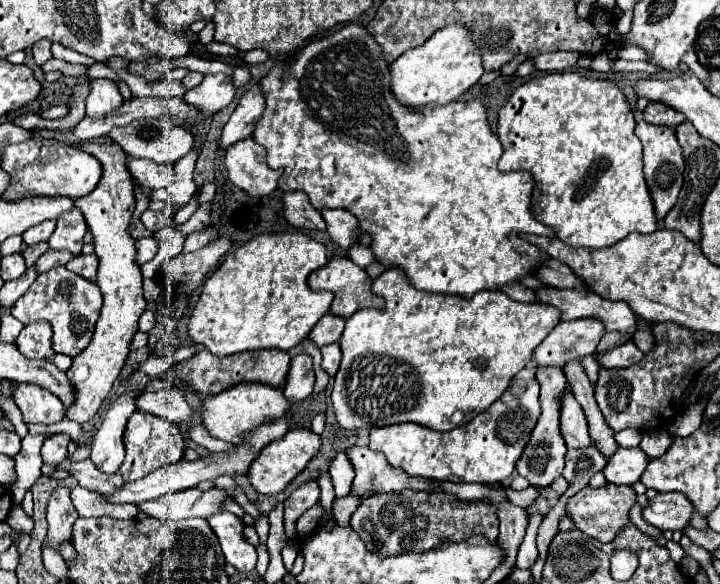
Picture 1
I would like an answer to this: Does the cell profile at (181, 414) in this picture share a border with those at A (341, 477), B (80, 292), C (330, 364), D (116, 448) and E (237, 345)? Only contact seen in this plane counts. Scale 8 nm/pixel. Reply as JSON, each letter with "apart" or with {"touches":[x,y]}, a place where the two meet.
{"A":"apart","B":"apart","C":"apart","D":{"touches":[134,402]},"E":"apart"}

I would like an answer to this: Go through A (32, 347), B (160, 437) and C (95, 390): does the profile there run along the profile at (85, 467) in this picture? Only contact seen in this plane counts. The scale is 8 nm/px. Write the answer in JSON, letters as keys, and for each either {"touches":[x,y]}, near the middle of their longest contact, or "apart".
{"A":"apart","B":{"touches":[122,477]},"C":"apart"}

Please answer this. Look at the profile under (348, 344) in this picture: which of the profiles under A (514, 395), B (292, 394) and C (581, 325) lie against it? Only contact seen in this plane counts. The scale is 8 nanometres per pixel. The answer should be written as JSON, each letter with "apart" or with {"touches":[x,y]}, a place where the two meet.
{"A":{"touches":[456,426]},"B":"apart","C":{"touches":[543,340]}}

